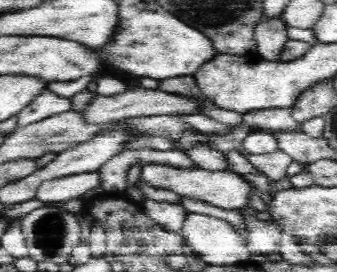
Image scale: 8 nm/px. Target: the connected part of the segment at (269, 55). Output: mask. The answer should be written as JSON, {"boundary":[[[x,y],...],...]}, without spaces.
{"boundary":[[[263,16],[255,29],[255,35],[259,57],[271,62],[280,62],[279,54],[290,40],[285,21],[281,17],[266,18]]]}

